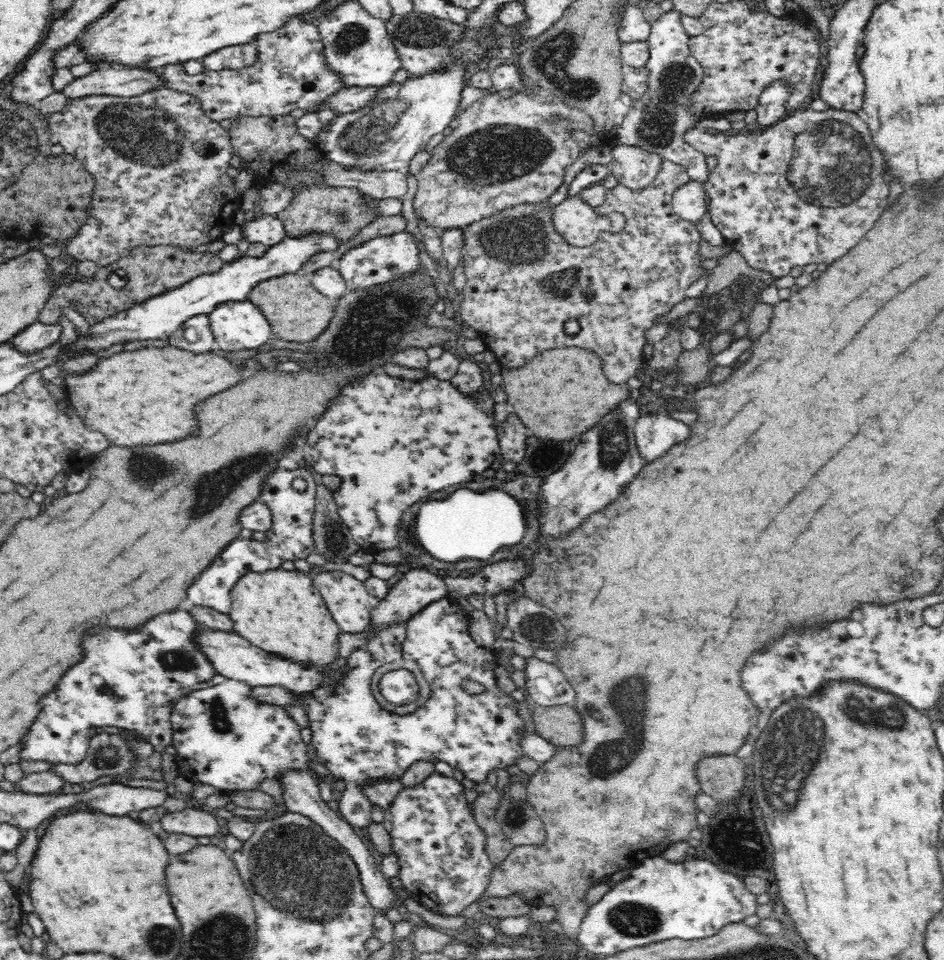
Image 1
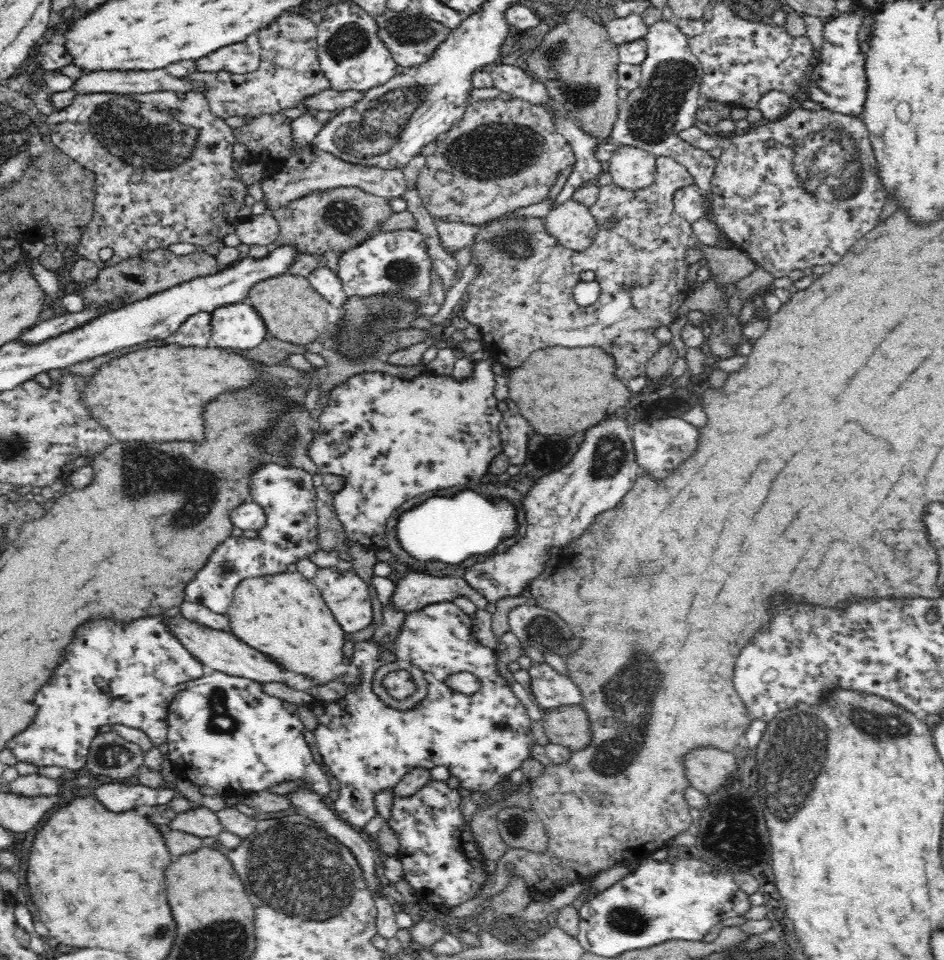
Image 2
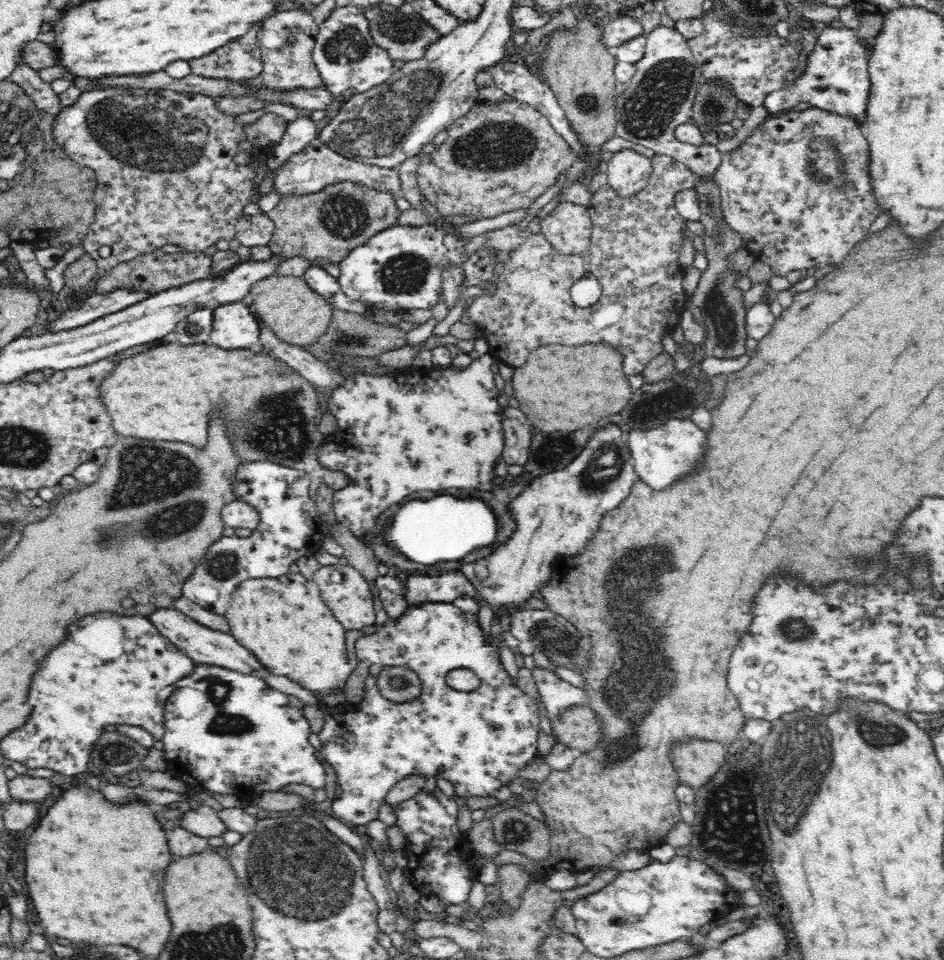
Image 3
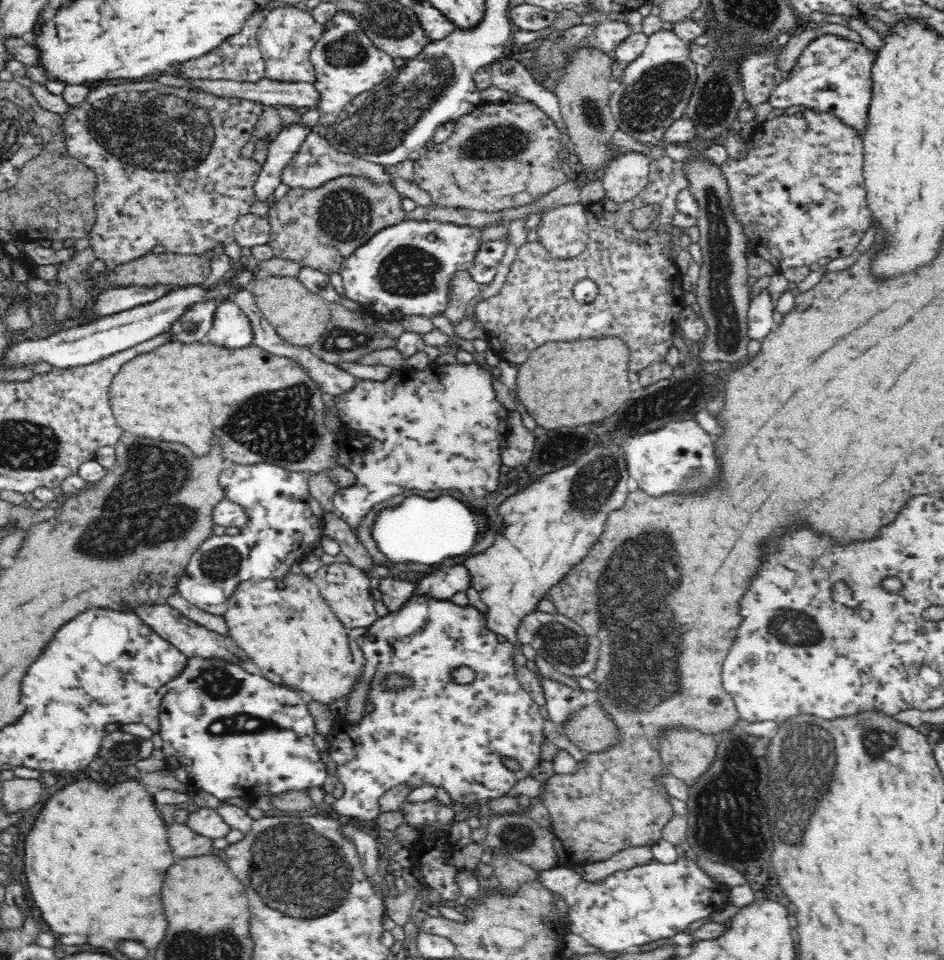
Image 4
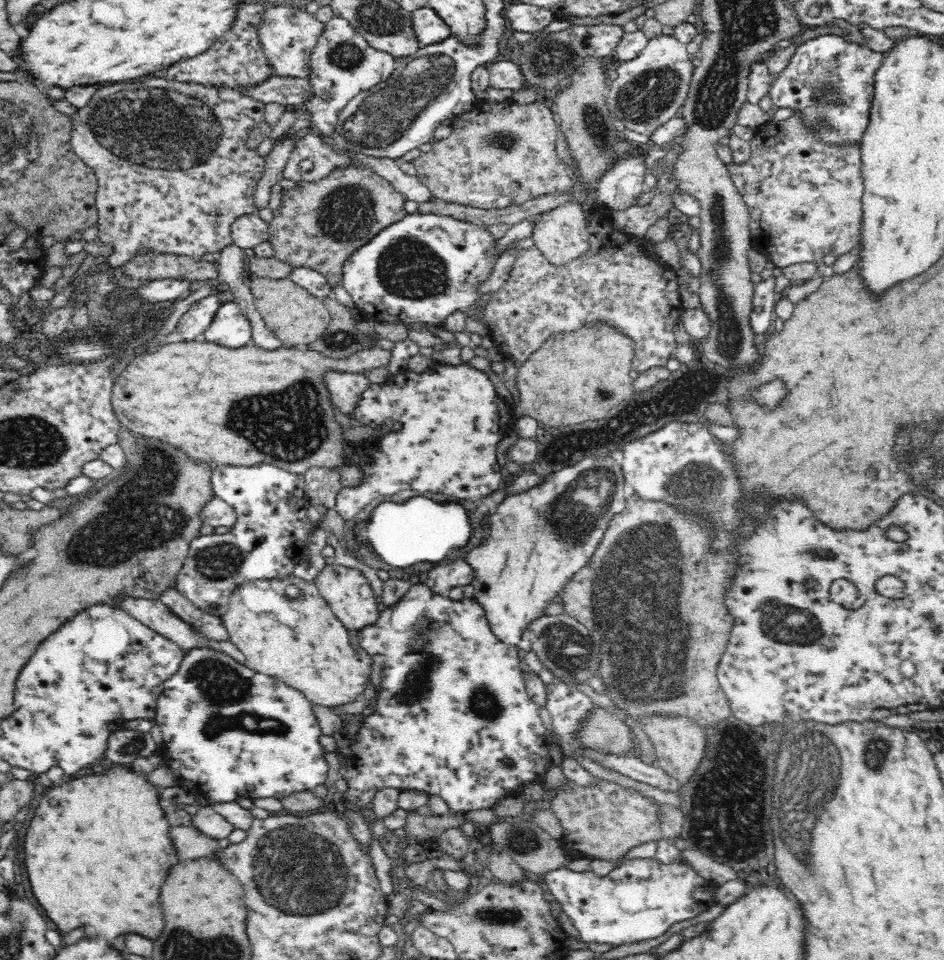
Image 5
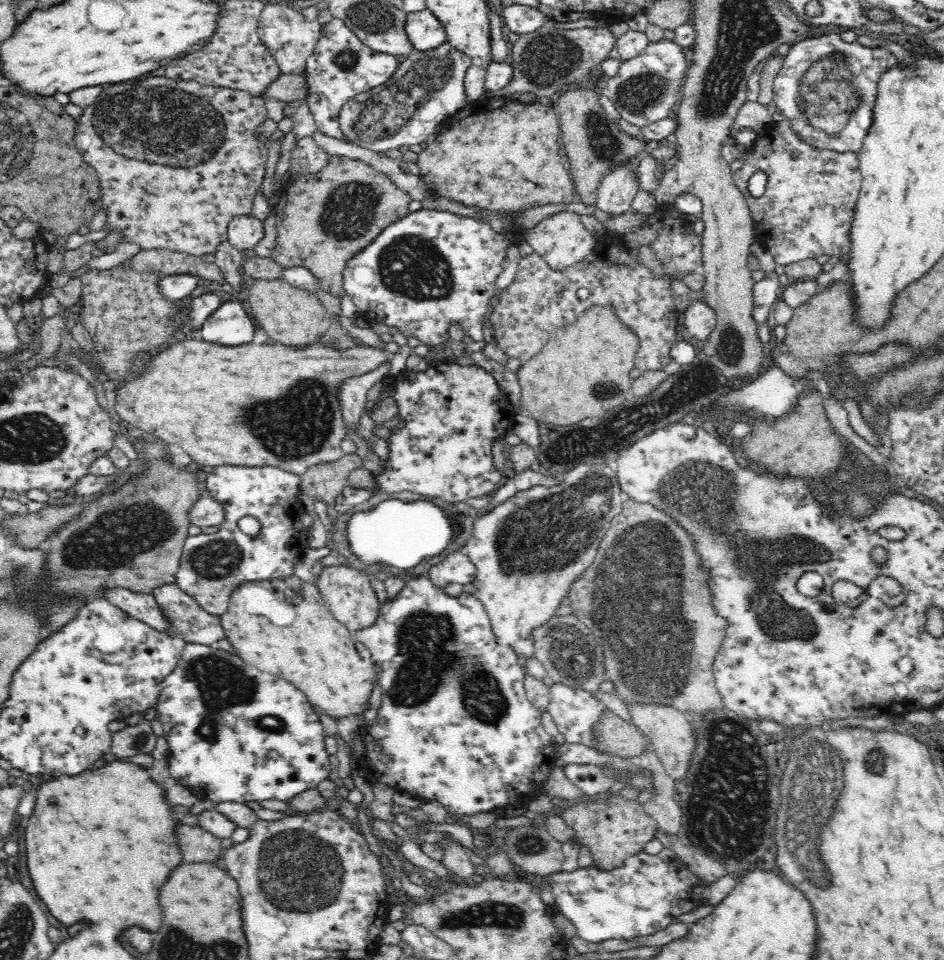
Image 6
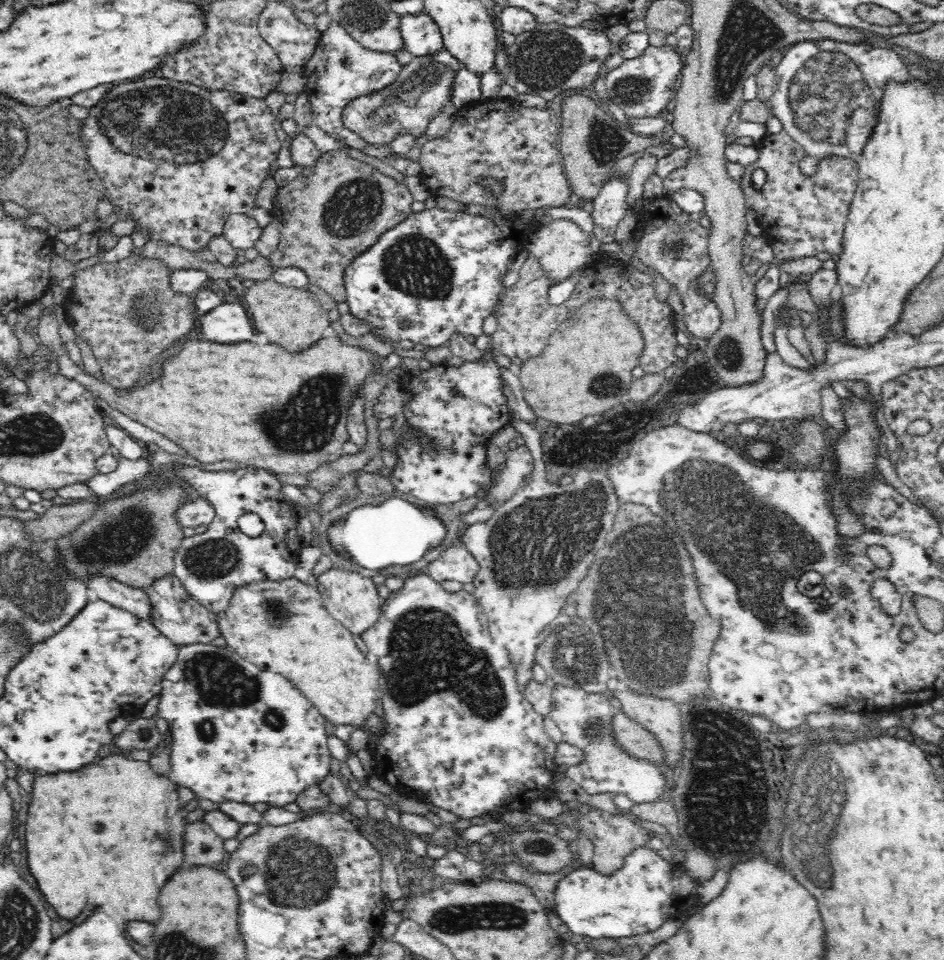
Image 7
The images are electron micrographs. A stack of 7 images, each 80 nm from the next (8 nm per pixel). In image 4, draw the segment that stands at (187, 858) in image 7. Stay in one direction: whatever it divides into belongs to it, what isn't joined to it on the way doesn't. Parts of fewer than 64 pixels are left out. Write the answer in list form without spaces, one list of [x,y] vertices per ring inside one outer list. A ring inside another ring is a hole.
[[[172,824],[168,828],[168,838],[176,856],[204,856],[214,850],[214,839],[196,834],[192,828],[182,824]]]

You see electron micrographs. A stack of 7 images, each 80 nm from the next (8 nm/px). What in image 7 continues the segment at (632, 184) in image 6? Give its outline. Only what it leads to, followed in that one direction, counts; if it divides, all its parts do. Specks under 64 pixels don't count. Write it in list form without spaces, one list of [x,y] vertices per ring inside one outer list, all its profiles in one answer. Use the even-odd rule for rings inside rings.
[[[614,176],[592,199],[592,236],[602,243],[614,240],[618,222],[626,216],[626,187],[622,177]]]

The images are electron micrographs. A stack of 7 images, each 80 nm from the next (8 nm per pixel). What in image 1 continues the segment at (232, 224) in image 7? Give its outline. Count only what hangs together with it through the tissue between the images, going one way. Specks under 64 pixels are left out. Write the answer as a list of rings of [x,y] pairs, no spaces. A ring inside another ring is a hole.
[[[263,214],[261,218],[241,223],[242,238],[246,242],[259,243],[270,248],[286,238],[282,219],[275,215]]]

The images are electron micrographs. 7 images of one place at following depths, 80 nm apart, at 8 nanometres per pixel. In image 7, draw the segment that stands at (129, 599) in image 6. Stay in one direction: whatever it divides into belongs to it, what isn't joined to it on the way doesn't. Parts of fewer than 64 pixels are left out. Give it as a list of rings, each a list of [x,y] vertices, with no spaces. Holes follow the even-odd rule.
[[[98,572],[88,576],[86,584],[99,600],[104,600],[117,608],[127,609],[128,612],[143,620],[152,620],[150,619],[150,608],[152,608],[150,601],[141,588],[134,588]]]

